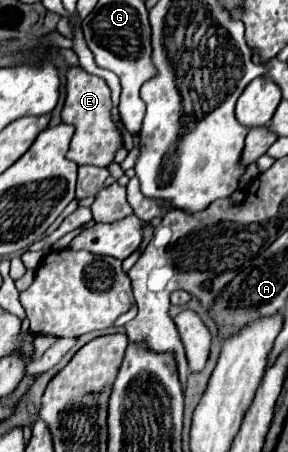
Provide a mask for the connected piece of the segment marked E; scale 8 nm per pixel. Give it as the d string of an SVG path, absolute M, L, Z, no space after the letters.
M79 67L67 69L67 87L65 87L65 105L61 111L63 123L73 123L75 135L71 139L71 147L67 157L79 165L97 165L107 167L113 161L113 155L119 147L119 133L115 129L111 117L111 89L105 79L97 75L89 75Z

